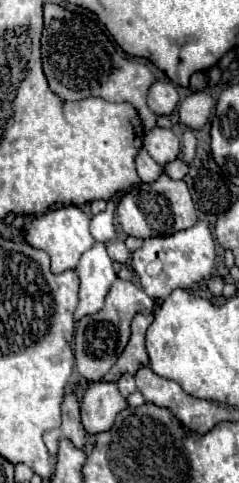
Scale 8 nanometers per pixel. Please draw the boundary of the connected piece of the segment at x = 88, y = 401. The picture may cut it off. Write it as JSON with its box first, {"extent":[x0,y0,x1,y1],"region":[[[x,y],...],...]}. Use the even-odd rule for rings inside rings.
{"extent":[82,382,128,434],"region":[[[90,382],[82,398],[82,424],[88,434],[110,430],[114,418],[128,404],[120,394],[116,382]]]}

